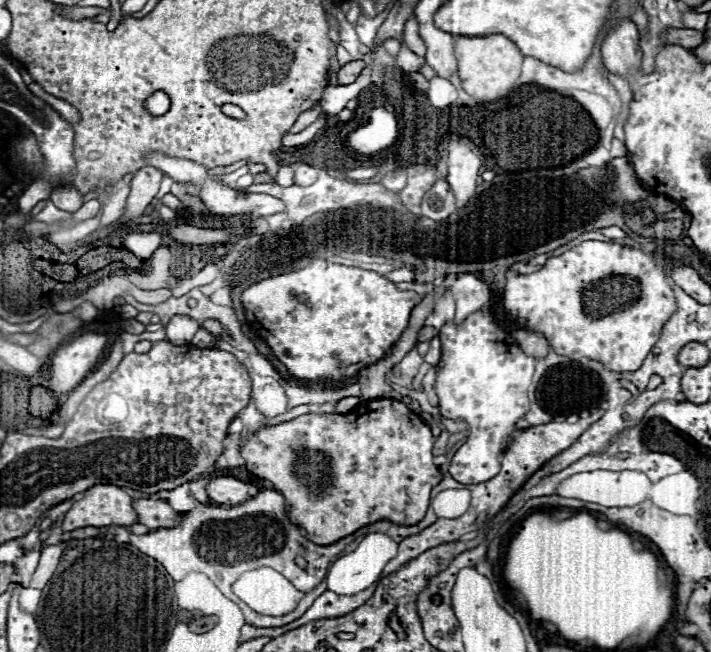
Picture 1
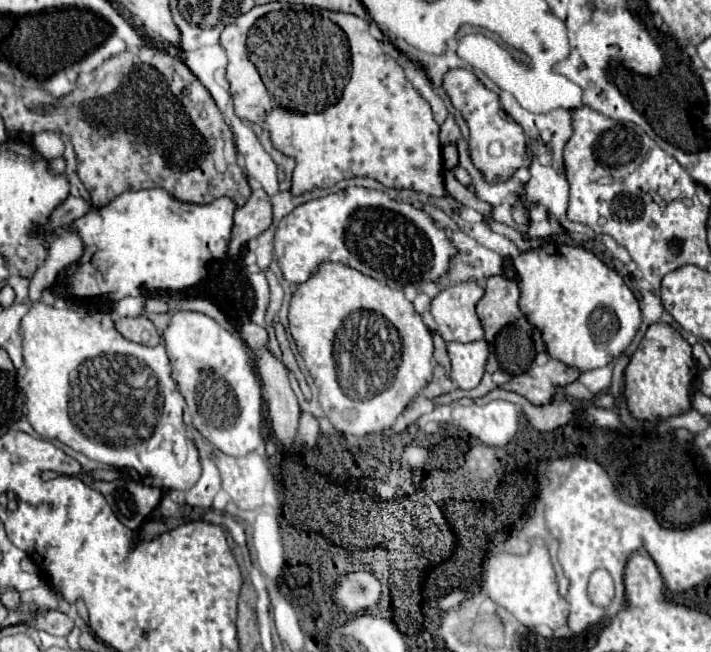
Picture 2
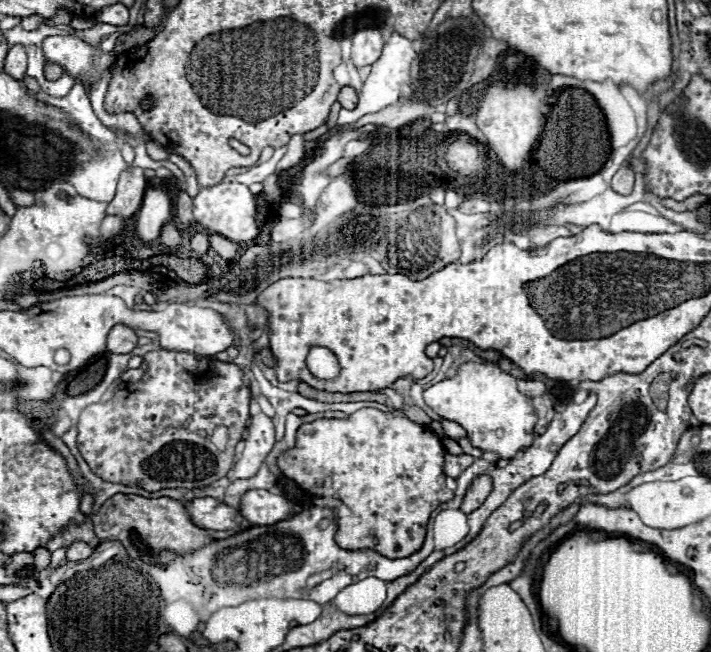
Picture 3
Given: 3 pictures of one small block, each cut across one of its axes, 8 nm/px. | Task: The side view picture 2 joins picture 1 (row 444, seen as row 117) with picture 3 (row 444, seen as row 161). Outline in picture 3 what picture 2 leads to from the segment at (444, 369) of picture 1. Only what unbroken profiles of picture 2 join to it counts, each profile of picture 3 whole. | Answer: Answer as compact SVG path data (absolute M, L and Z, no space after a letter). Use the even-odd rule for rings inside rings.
M492 362L460 364L454 378L432 384L424 390L424 398L440 418L460 424L472 446L484 452L498 452L500 458L514 458L522 448L534 442L534 424L538 416L532 398L518 392L516 378Z

